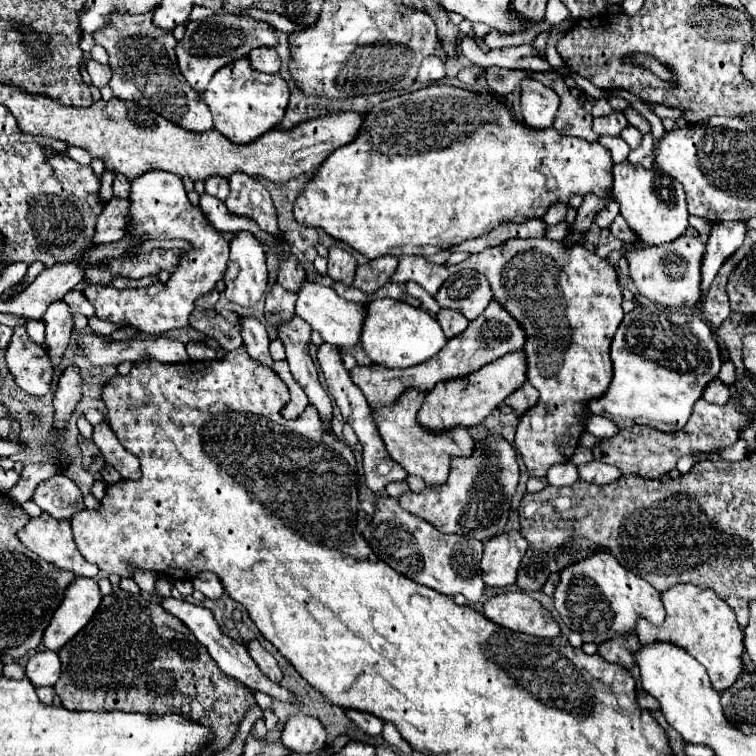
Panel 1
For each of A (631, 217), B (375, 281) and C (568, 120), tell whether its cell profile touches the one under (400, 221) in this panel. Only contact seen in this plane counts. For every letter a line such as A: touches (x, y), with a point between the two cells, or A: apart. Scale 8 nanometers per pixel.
A: touches (612, 182)
B: touches (385, 255)
C: touches (573, 135)

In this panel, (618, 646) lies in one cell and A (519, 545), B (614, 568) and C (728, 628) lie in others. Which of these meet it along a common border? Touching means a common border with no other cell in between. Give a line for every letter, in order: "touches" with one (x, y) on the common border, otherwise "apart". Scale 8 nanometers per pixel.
A: apart
B: touches (616, 635)
C: touches (637, 637)

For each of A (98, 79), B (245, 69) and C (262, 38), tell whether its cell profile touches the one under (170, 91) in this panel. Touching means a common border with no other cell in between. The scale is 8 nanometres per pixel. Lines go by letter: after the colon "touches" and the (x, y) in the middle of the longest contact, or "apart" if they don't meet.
A: touches (111, 73)
B: touches (208, 109)
C: touches (181, 73)

